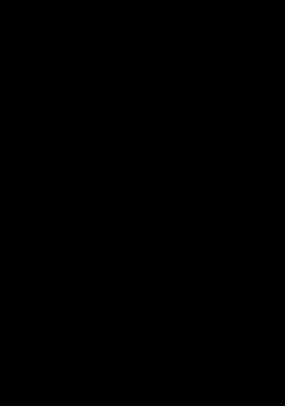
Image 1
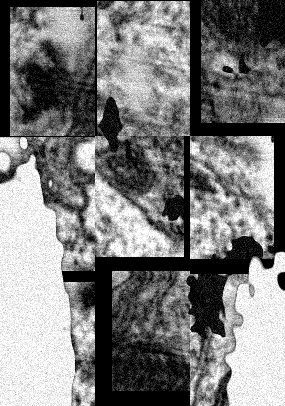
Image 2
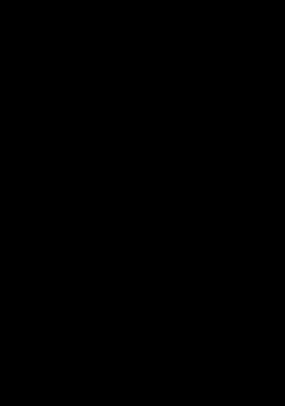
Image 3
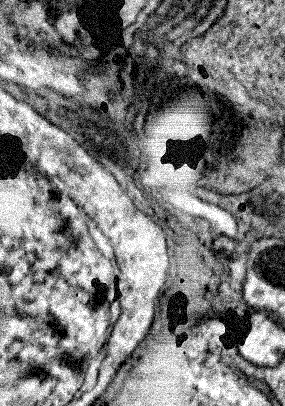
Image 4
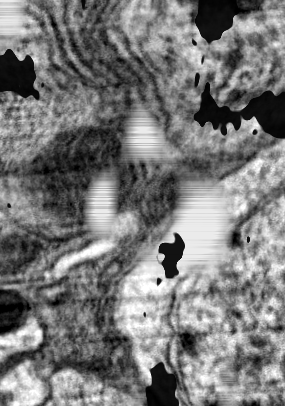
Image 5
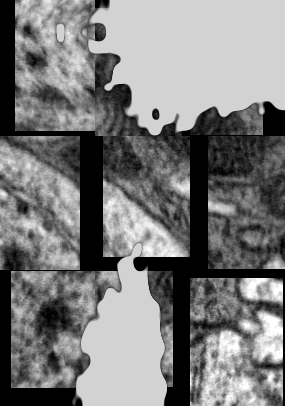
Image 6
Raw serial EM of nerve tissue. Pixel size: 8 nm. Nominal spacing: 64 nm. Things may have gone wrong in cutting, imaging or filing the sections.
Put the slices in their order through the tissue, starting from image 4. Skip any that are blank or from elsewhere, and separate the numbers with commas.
4, 5, 6, 2

